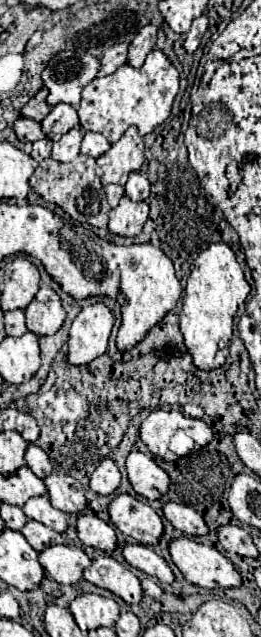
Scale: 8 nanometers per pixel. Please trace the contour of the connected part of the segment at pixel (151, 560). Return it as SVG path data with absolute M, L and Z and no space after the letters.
M128 544L124 546L122 556L132 568L138 568L148 576L156 576L162 584L174 582L174 572L170 570L168 562L162 556L158 556L152 548L142 544Z

